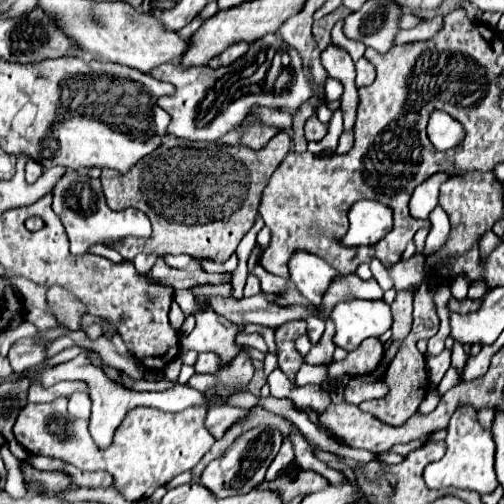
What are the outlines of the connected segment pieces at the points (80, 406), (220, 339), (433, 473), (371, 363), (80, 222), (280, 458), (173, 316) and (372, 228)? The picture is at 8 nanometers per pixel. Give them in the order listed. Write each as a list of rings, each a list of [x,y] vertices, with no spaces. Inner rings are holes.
[[[75,391],[73,395],[69,395],[69,413],[73,417],[81,417],[81,419],[89,419],[91,414],[91,399],[87,393],[83,391]]]
[[[215,311],[197,313],[197,325],[189,337],[181,341],[181,349],[189,351],[211,351],[219,357],[219,369],[229,365],[241,347],[235,343],[239,327]]]
[[[459,405],[455,415],[451,417],[449,423],[449,435],[447,435],[447,453],[443,459],[433,461],[425,467],[423,479],[429,489],[441,489],[441,487],[459,487],[459,489],[471,489],[477,491],[479,495],[493,493],[497,487],[497,477],[493,469],[493,455],[495,455],[495,443],[493,441],[481,441],[481,425],[475,421],[475,427],[467,435],[457,433],[457,419],[459,415],[467,413],[469,417],[477,417],[475,409],[471,405]]]
[[[365,339],[355,351],[351,351],[343,361],[331,363],[329,367],[329,377],[339,377],[339,375],[353,375],[353,377],[363,377],[375,371],[383,357],[383,347],[381,343],[373,339]]]
[[[67,171],[51,189],[53,195],[53,211],[59,215],[67,237],[71,241],[71,255],[81,256],[87,253],[91,245],[103,243],[103,241],[115,241],[123,237],[147,237],[151,235],[151,223],[147,215],[143,215],[139,209],[123,209],[123,211],[111,211],[105,203],[105,195],[101,189],[99,179],[91,179],[85,173]]]
[[[285,437],[279,455],[275,457],[275,461],[271,463],[271,467],[267,469],[267,477],[265,477],[265,479],[267,479],[267,481],[277,479],[277,477],[279,477],[291,463],[293,463],[293,443],[291,443],[289,437]]]
[[[171,303],[169,320],[173,323],[172,327],[175,327],[177,331],[180,330],[183,321],[185,321],[185,315],[183,315],[183,311],[181,311],[181,307],[177,303]]]
[[[359,200],[353,204],[349,213],[349,229],[345,237],[339,239],[343,247],[375,245],[379,239],[391,231],[393,217],[391,211],[375,200]]]

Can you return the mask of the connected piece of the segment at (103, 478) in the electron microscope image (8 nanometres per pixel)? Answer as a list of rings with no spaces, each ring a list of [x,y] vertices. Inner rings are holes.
[[[73,465],[61,467],[61,473],[69,475],[73,483],[77,483],[79,487],[111,487],[113,485],[113,477],[105,471],[79,471]]]

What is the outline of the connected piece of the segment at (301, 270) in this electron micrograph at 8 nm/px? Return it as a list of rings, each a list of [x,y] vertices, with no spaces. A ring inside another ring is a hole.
[[[299,251],[299,255],[291,259],[291,281],[319,311],[323,309],[323,295],[327,293],[331,281],[337,277],[339,273],[329,263],[307,251]]]

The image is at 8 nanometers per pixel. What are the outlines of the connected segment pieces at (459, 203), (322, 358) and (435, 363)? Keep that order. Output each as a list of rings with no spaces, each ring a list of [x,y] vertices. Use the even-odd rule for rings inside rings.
[[[479,171],[457,175],[457,177],[447,179],[441,185],[439,205],[451,219],[451,237],[439,253],[435,253],[427,259],[427,263],[425,263],[427,271],[439,269],[451,255],[461,255],[463,251],[469,251],[477,243],[479,235],[487,233],[493,227],[493,223],[503,217],[503,187],[495,179],[495,175],[485,175]]]
[[[327,319],[325,323],[327,323],[327,329],[325,329],[321,341],[319,341],[317,345],[313,345],[311,351],[309,351],[307,357],[305,357],[305,361],[307,361],[309,365],[323,365],[323,363],[329,359],[329,355],[331,355],[329,349],[335,349],[333,343],[331,343],[331,319]]]
[[[445,349],[441,355],[429,355],[429,353],[425,353],[425,371],[427,371],[429,383],[433,387],[439,385],[439,381],[445,375],[445,371],[449,369],[449,365],[451,365],[451,351]]]

